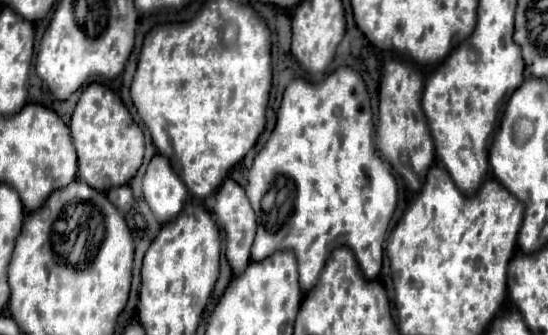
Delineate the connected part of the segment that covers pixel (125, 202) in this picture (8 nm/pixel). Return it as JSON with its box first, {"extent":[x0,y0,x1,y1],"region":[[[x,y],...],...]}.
{"extent":[107,184,133,212],"region":[[[125,184],[125,186],[119,186],[119,188],[111,188],[107,192],[107,198],[111,200],[111,204],[115,204],[121,212],[129,212],[131,206],[133,206],[133,194],[131,194],[131,188]]]}

